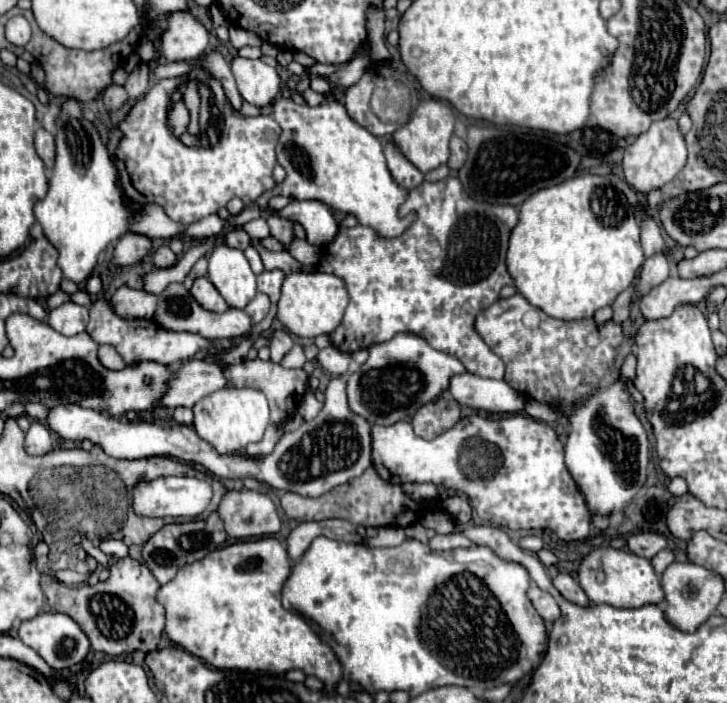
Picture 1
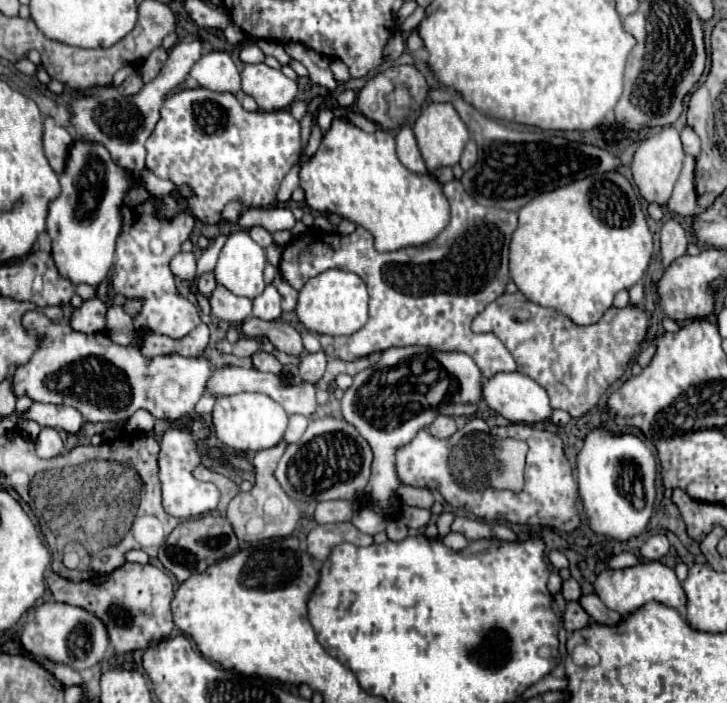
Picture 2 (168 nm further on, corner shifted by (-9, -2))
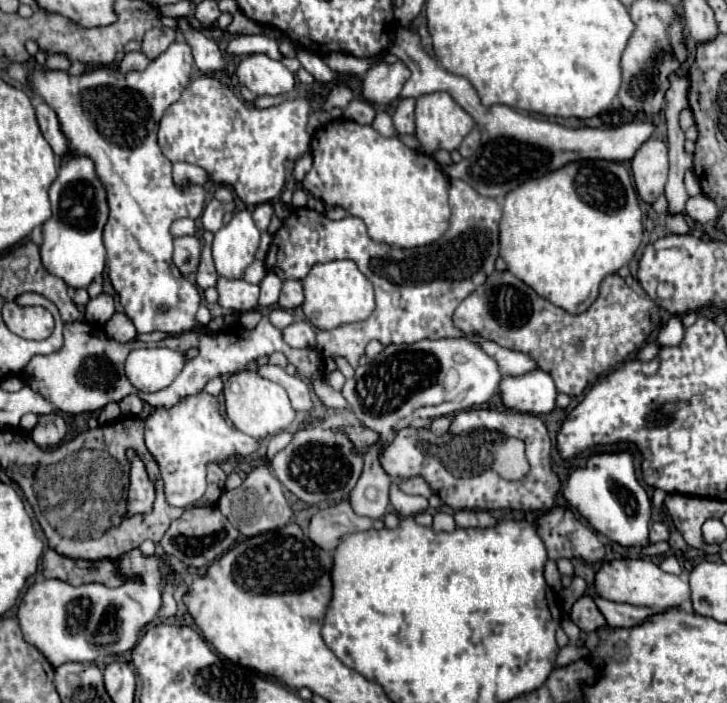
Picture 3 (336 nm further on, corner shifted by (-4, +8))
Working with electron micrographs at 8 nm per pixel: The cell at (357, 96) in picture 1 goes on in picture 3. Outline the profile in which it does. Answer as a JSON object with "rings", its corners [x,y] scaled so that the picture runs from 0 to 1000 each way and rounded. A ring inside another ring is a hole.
{"rings":[[[552,85],[543,91],[521,88],[510,94],[499,111],[502,142],[519,151],[532,151],[535,145],[541,145],[549,137],[563,105],[565,105],[563,97]]]}

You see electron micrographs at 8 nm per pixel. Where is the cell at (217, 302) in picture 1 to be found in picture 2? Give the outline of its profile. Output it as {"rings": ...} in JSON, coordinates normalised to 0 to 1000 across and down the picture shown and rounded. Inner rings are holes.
{"rings":[[[303,404],[297,407],[297,413],[289,421],[289,435],[292,435],[294,452],[319,458],[319,461],[330,461],[347,450],[347,427],[322,421],[316,413],[311,413]]]}

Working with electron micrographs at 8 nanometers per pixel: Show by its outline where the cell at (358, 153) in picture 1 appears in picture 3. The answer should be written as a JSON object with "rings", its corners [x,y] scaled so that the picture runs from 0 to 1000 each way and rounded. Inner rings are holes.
{"rings":[[[455,171],[444,176],[428,199],[428,211],[431,239],[414,259],[417,270],[447,284],[450,293],[469,293],[483,307],[494,307],[505,319],[505,330],[516,344],[543,353],[574,353],[601,344],[615,330],[620,313],[620,296],[615,287],[618,250],[596,222],[571,216],[546,196],[530,196],[513,179],[499,179],[480,171]]]}

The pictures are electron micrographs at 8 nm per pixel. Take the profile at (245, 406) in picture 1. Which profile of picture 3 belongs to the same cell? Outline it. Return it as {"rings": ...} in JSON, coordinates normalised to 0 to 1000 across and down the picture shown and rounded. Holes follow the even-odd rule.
{"rings":[[[334,526],[323,535],[315,535],[315,541],[309,543],[309,580],[323,609],[356,626],[376,620],[387,612],[398,612],[409,592],[392,552],[367,538],[359,538],[351,526]]]}

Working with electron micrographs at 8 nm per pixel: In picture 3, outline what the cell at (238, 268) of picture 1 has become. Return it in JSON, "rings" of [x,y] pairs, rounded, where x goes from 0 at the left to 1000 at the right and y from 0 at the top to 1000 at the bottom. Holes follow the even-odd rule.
{"rings":[[[326,299],[293,339],[293,370],[301,393],[331,395],[337,381],[351,370],[356,336],[359,330],[348,316],[345,302]]]}

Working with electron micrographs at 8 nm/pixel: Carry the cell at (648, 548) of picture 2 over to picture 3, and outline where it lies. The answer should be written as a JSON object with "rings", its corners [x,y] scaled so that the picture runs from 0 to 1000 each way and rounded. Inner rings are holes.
{"rings":[[[898,743],[895,745],[895,757],[893,757],[893,768],[901,774],[901,771],[912,771],[912,768],[920,768],[920,754],[912,743]]]}

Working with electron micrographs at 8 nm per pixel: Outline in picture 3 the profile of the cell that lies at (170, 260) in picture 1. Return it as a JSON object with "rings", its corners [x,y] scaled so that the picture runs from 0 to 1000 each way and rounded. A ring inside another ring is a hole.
{"rings":[[[246,336],[241,339],[241,378],[257,393],[271,384],[276,367],[276,344],[271,336]]]}

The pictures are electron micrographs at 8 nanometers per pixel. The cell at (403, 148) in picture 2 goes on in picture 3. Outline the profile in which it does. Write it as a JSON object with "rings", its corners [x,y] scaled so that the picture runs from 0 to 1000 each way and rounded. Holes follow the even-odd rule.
{"rings":[[[554,139],[549,142],[543,159],[541,159],[541,176],[549,191],[568,191],[571,188],[571,139]]]}

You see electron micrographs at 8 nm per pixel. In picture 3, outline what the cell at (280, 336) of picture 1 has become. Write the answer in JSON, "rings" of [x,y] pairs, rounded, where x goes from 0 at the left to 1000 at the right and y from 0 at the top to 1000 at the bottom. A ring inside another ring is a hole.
{"rings":[[[403,458],[389,469],[389,481],[403,495],[433,495],[433,464],[422,458]]]}

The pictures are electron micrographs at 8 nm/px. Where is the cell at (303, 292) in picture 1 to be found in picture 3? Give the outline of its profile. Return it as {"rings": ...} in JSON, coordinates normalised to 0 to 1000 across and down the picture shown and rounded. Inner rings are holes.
{"rings":[[[455,370],[428,381],[425,393],[417,398],[420,430],[417,444],[422,455],[439,469],[455,469],[469,461],[483,461],[508,452],[516,441],[516,418],[510,398],[491,381],[486,370]]]}

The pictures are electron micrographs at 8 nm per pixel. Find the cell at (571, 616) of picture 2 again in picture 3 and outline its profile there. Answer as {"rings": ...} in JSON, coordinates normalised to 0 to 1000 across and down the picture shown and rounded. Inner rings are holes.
{"rings":[[[813,848],[796,851],[796,853],[788,859],[783,876],[785,876],[785,882],[788,882],[805,902],[821,896],[824,890],[827,890],[827,893],[835,890],[832,876],[827,873],[827,868],[821,865],[821,859],[818,859],[818,853],[816,853]]]}

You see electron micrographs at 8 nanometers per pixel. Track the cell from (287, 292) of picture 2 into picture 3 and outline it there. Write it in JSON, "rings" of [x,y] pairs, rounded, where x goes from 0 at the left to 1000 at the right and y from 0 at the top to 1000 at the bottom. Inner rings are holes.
{"rings":[[[395,398],[389,404],[389,415],[384,421],[384,435],[403,441],[414,432],[417,432],[417,404],[409,398]]]}

